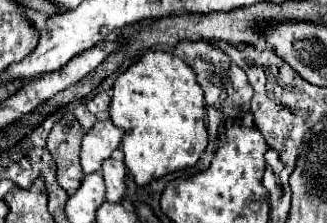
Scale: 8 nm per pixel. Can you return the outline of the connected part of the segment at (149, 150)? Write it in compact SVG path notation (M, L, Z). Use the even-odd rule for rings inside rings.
M149 51L127 71L123 71L115 79L109 113L111 113L111 121L117 127L125 129L121 149L125 153L125 165L133 173L137 185L149 185L153 179L159 179L171 171L193 167L209 143L207 127L205 127L203 89L197 83L195 71L181 57L173 53Z

